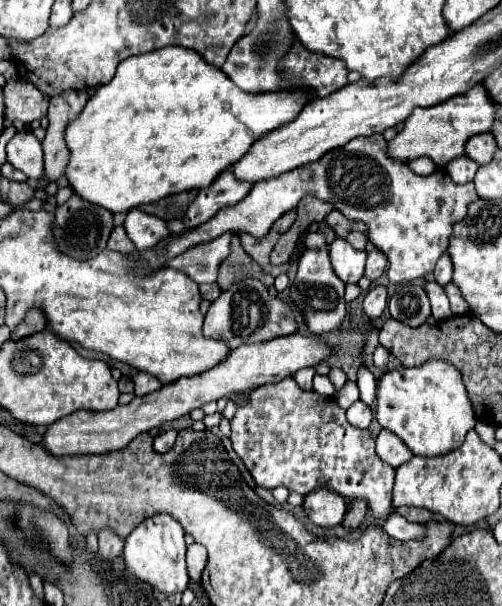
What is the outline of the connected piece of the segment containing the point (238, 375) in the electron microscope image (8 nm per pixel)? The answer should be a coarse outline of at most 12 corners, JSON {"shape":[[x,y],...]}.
{"shape":[[288,334],[110,412],[46,428],[52,456],[122,450],[232,392],[280,382],[332,350]]}

